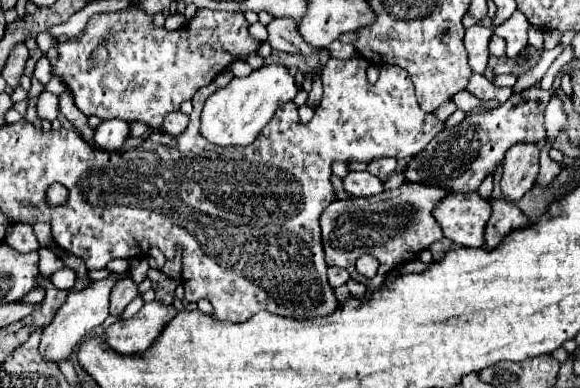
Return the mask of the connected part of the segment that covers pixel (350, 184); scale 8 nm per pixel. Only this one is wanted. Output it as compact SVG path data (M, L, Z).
M350 171L342 181L344 181L344 189L354 197L372 197L384 191L384 181L370 175L368 171L362 171L362 173Z

